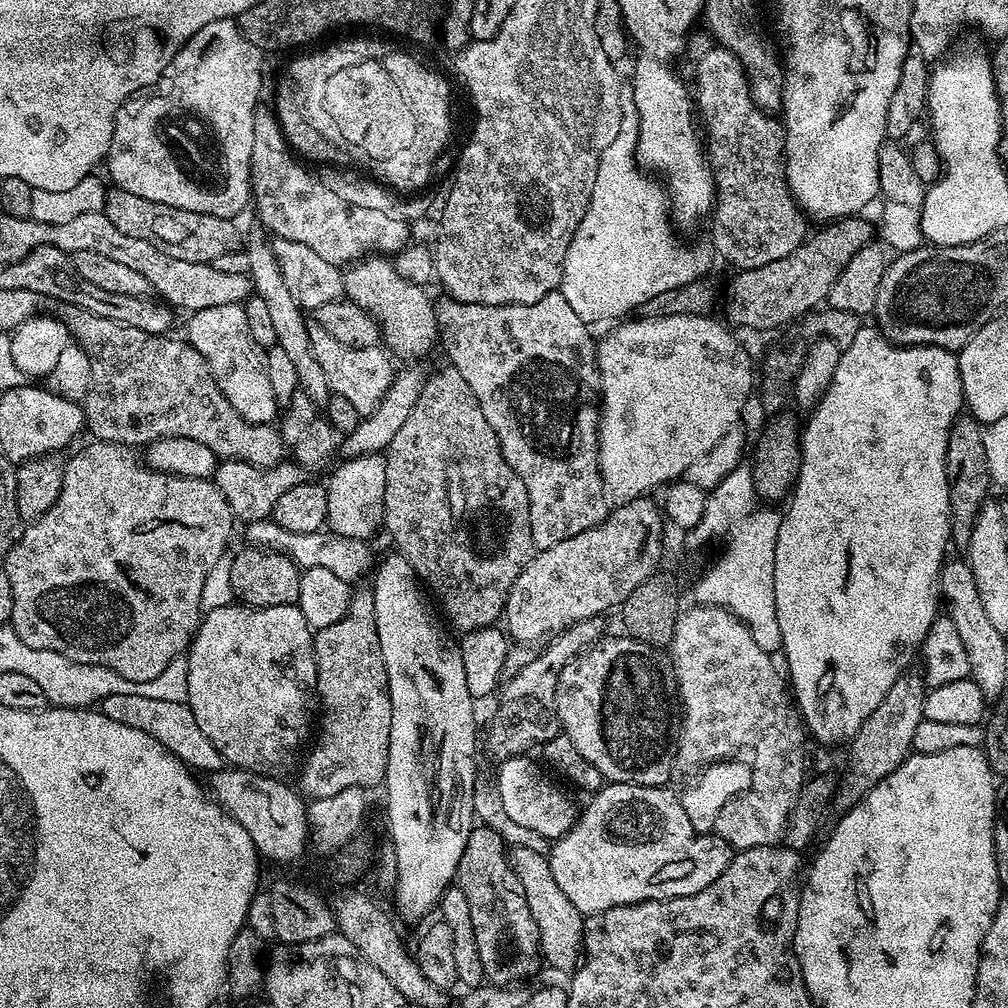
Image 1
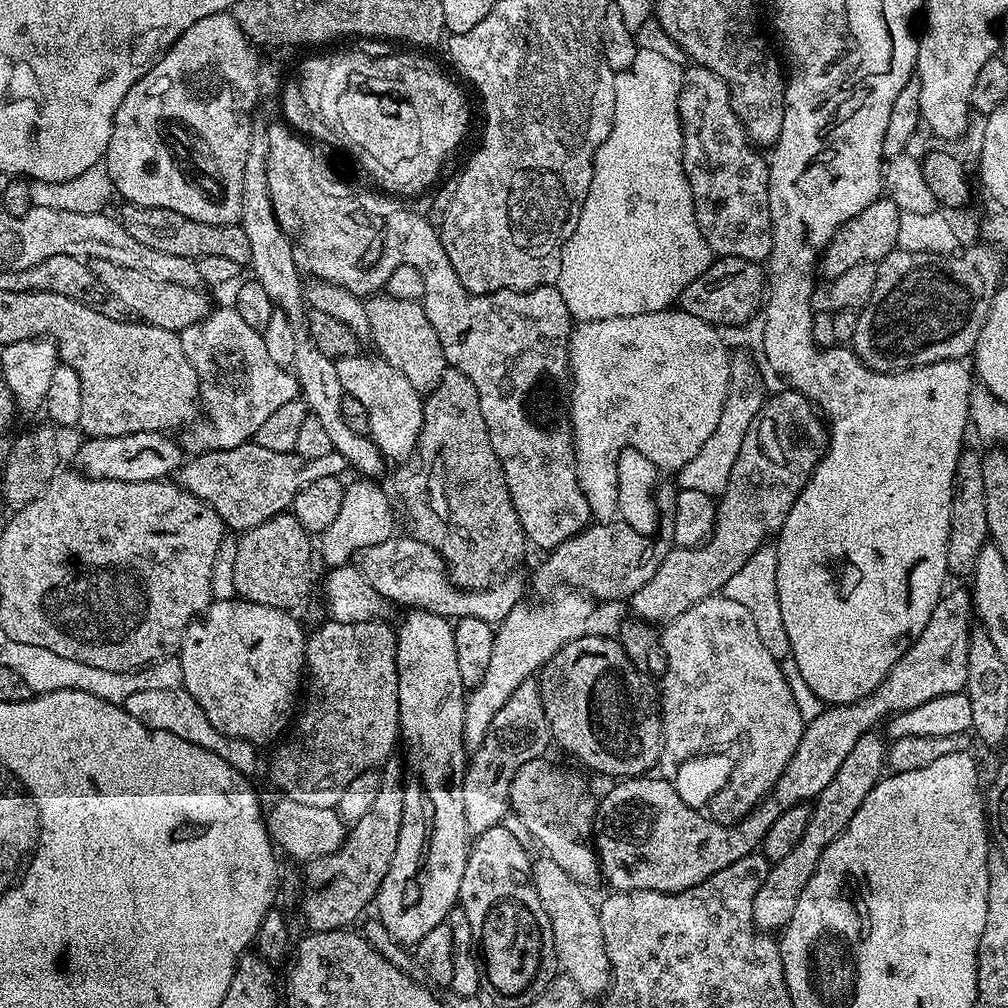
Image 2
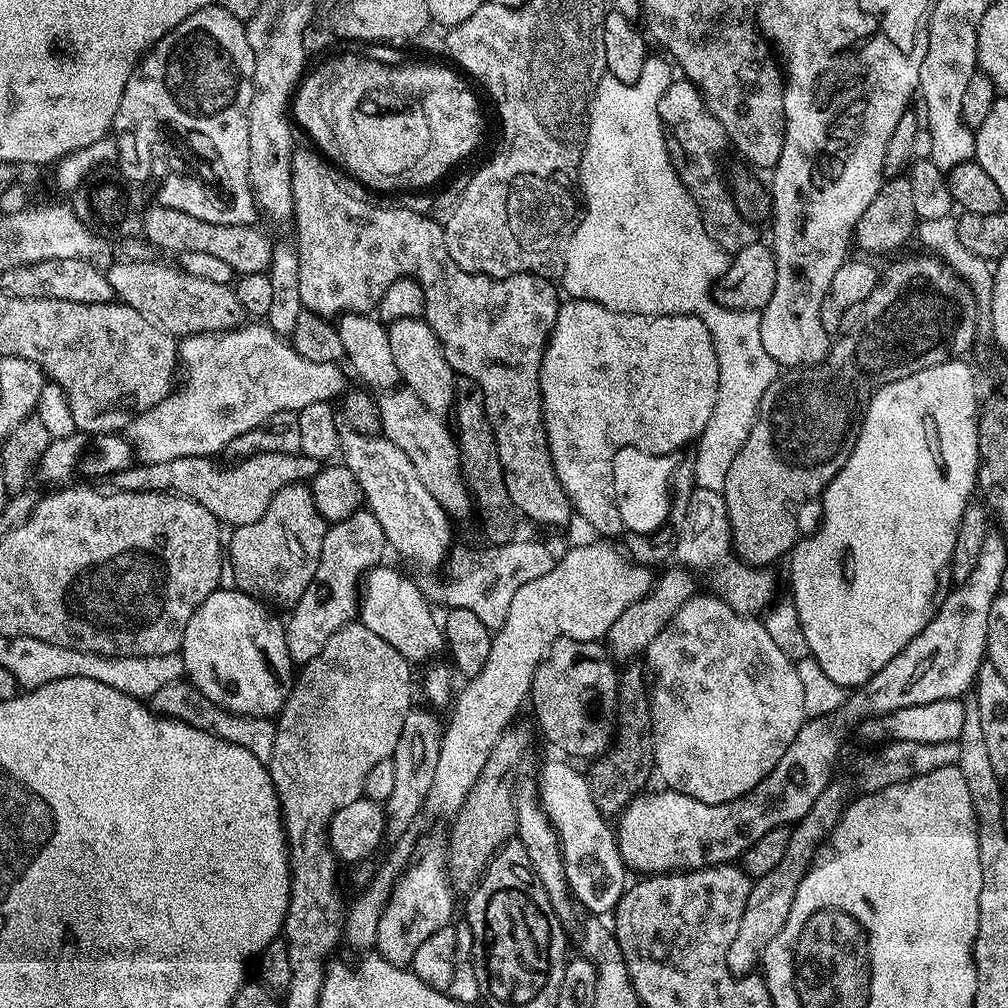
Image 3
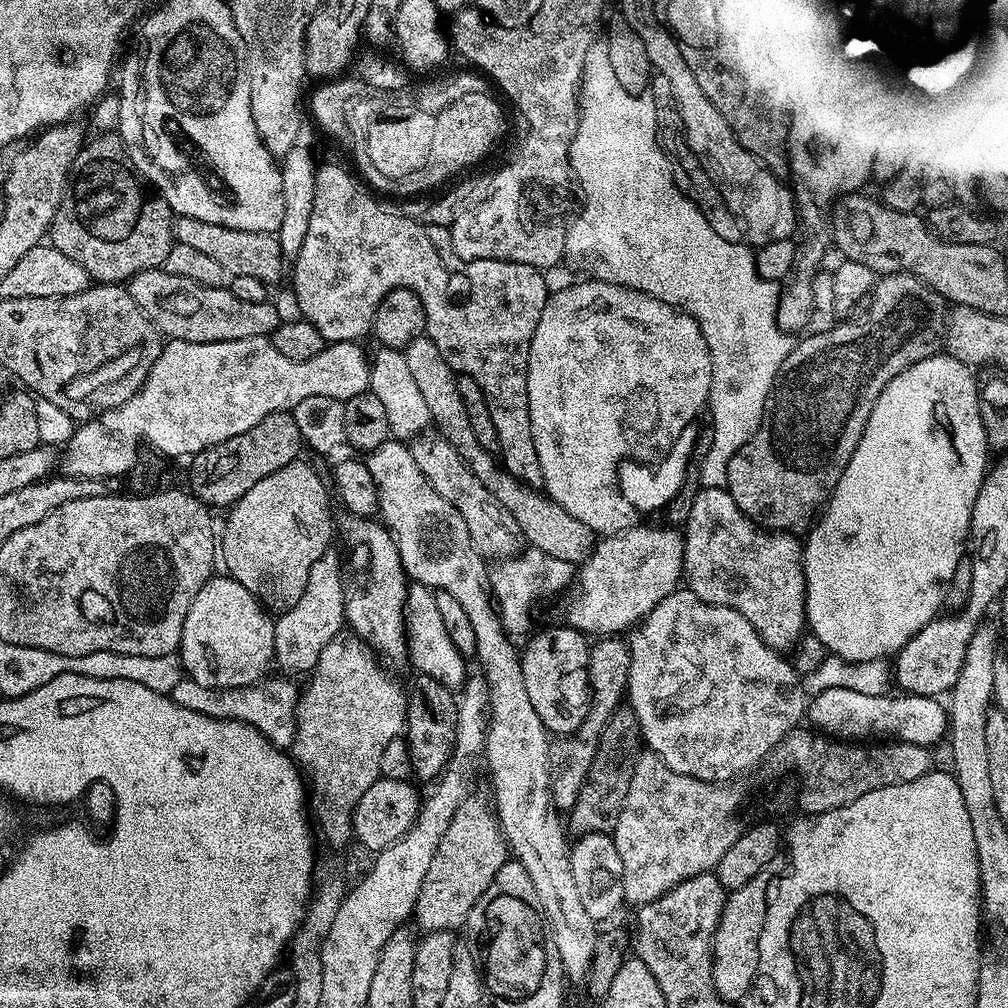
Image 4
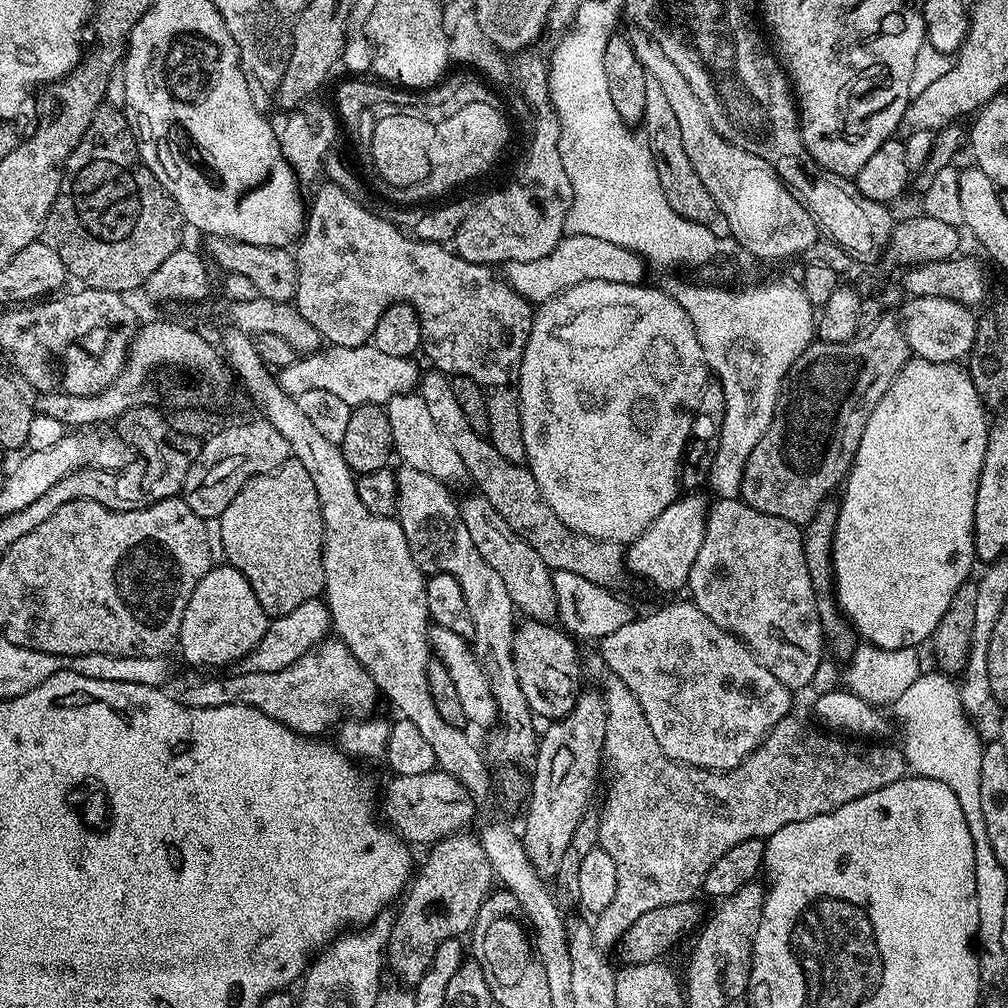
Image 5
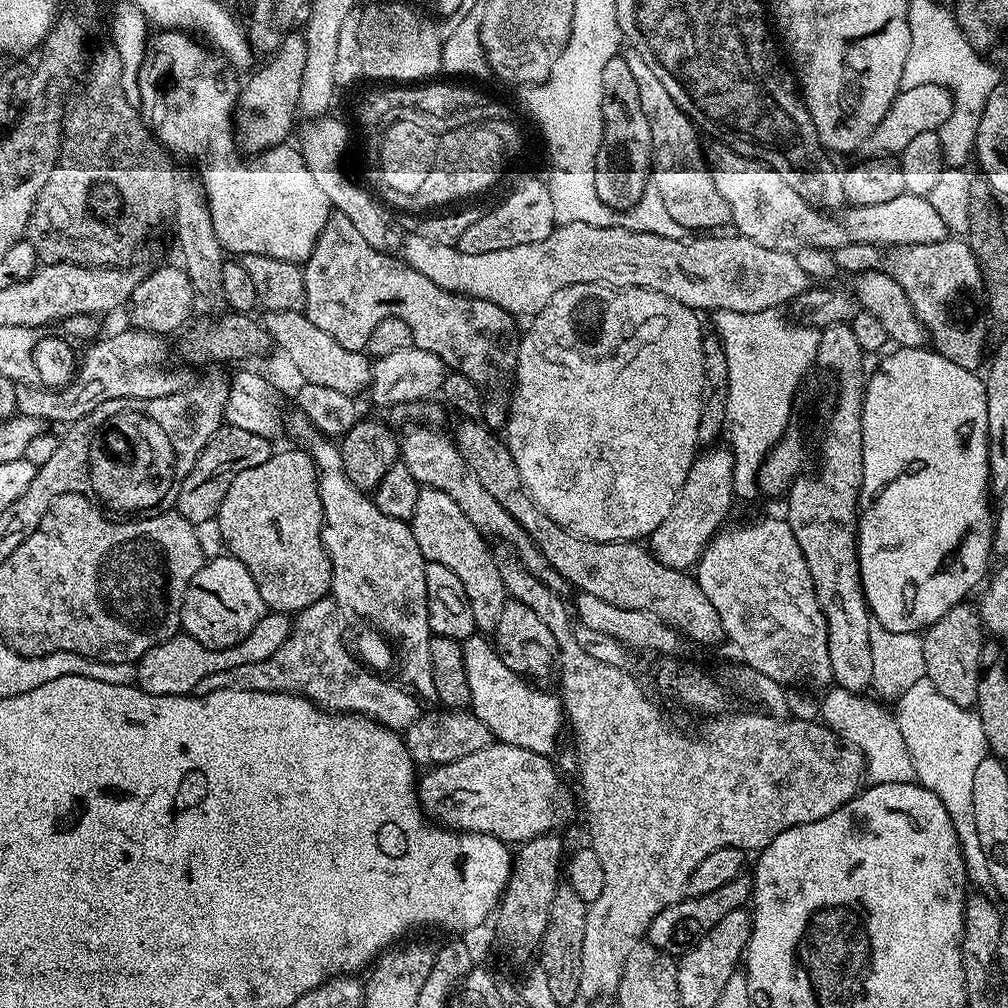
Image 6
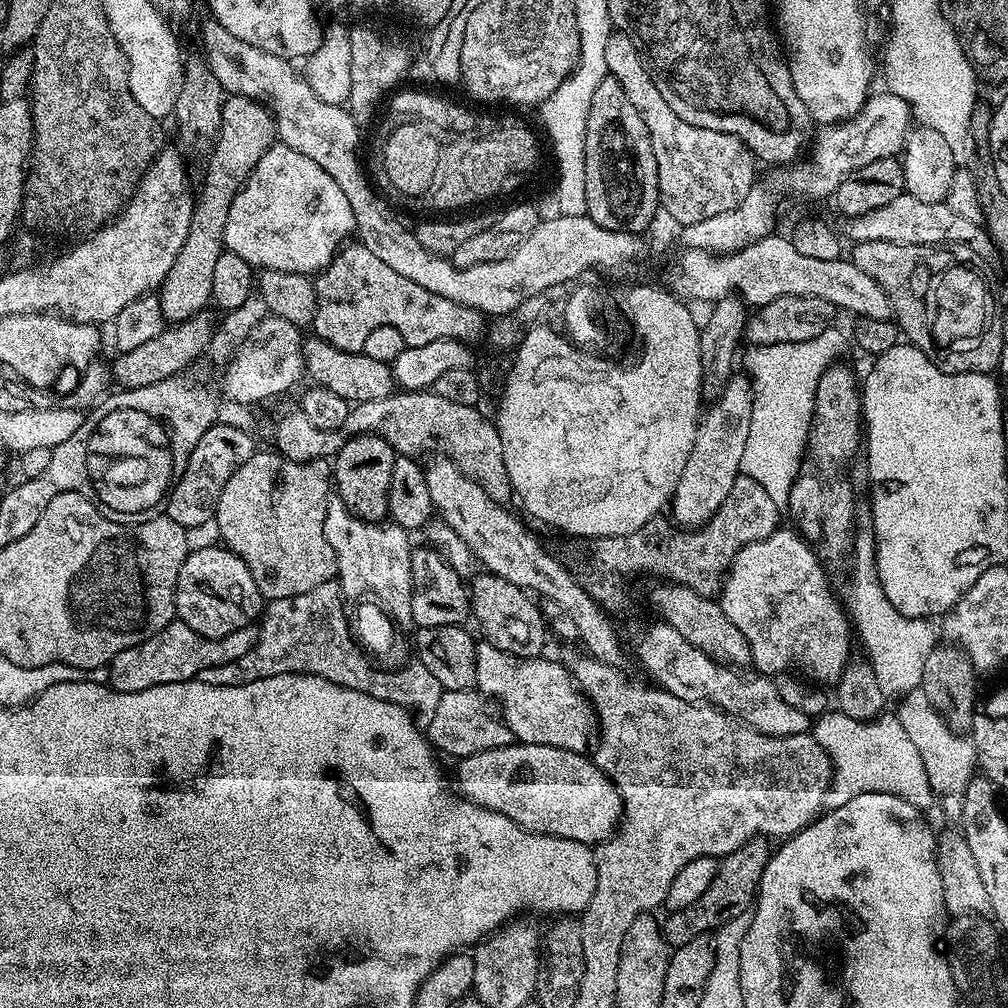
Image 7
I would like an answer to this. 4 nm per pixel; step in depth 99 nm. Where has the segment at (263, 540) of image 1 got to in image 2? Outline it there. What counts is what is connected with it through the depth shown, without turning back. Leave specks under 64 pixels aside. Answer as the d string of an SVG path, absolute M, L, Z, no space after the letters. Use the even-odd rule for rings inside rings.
M393 534L393 536L386 542L378 542L374 546L365 548L363 552L359 553L358 567L361 574L364 575L364 580L366 582L370 582L370 586L375 589L375 591L379 593L380 596L383 596L385 601L392 603L393 600L393 602L396 604L408 604L404 606L409 606L411 609L421 608L422 610L426 610L430 614L438 614L439 616L445 618L459 618L461 616L469 616L470 618L482 618L482 622L486 622L487 624L491 624L493 626L499 625L500 621L506 618L506 614L510 614L510 610L513 608L513 606L515 604L521 603L523 596L520 595L522 595L524 592L523 582L520 580L512 580L513 578L505 578L503 580L499 580L497 584L492 584L489 588L473 588L471 590L457 588L456 585L452 583L452 580L448 577L448 569L445 565L444 559L442 559L442 557L439 556L439 554L437 554L436 551L429 546L429 544L416 539L416 537L411 534L405 534L405 536L400 536L400 534Z

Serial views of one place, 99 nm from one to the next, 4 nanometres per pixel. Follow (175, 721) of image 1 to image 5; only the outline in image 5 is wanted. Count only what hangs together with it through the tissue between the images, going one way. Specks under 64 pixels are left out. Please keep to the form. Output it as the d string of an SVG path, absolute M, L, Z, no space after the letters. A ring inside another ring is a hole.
M339 638L321 640L309 652L302 654L302 658L298 658L296 662L286 666L286 670L278 670L270 674L237 671L235 675L224 676L221 680L204 680L201 684L190 685L182 693L184 704L195 708L249 704L262 710L262 714L282 722L286 728L299 732L303 736L316 738L321 735L320 731L323 728L328 727L334 720L339 721L341 719L340 711L348 711L347 715L352 718L368 718L375 713L372 711L376 708L376 700L378 701L374 678L370 678L370 674L361 666L358 658L354 658L354 654Z

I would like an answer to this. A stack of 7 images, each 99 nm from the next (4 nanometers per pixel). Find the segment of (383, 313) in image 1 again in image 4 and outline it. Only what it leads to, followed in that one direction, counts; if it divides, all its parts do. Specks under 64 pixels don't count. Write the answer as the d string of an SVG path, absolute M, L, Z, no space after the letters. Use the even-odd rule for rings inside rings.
M426 334L419 336L414 342L410 342L408 347L403 349L406 358L406 366L410 366L410 374L414 377L414 383L418 385L418 390L422 394L422 399L426 401L426 406L432 415L432 424L435 431L443 436L450 446L458 450L461 458L468 462L468 469L514 514L514 522L522 530L524 540L529 545L538 550L543 550L550 554L550 558L558 558L561 562L570 562L573 566L584 563L588 553L594 547L594 534L578 518L572 514L566 514L558 502L548 499L541 491L528 487L521 480L515 480L494 459L493 453L486 451L474 438L474 430L470 426L470 418L466 415L466 406L462 402L462 394L458 394L457 373L453 372L452 367L442 358L438 346ZM493 460L493 461L492 461Z

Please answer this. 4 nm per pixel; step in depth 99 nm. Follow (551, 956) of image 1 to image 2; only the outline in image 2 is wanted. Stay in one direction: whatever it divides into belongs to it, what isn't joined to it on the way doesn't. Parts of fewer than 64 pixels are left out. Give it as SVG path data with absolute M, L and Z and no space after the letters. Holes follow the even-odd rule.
M547 854L533 859L530 864L532 885L538 894L538 902L542 902L542 910L546 910L546 918L550 918L550 930L554 934L554 950L556 963L563 975L574 978L578 990L586 998L603 997L608 991L608 981L612 967L604 949L602 924L599 907L587 896L585 885L578 883L554 858Z

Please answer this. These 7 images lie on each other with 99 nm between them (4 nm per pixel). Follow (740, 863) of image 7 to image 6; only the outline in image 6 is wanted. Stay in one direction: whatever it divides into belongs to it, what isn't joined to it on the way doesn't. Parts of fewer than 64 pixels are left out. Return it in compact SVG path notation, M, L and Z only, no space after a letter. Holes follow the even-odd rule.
M741 874L738 878L734 878L734 882L726 882L726 886L722 886L710 894L679 900L677 904L672 904L666 910L662 910L662 914L658 914L654 918L654 922L650 922L646 933L647 943L653 944L658 950L667 952L673 958L679 958L693 944L697 944L717 922L722 922L722 918L726 918L726 914L744 908L751 899L751 879L747 875Z

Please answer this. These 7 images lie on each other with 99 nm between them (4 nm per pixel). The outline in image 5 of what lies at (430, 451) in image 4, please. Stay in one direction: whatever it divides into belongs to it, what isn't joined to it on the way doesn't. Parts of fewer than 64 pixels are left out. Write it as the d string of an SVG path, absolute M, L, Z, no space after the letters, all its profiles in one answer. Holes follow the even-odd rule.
M471 495L459 501L460 517L462 522L466 522L466 530L470 534L470 539L474 541L478 554L486 558L486 566L498 570L498 578L502 578L506 594L510 594L512 607L529 620L555 621L556 595L552 585L552 569L546 566L546 562L542 562L542 558L538 558L534 546L530 546L530 542L521 538L514 526L510 526L510 522L506 522L506 518L502 518L502 514L494 510L494 506L490 506L485 496Z

